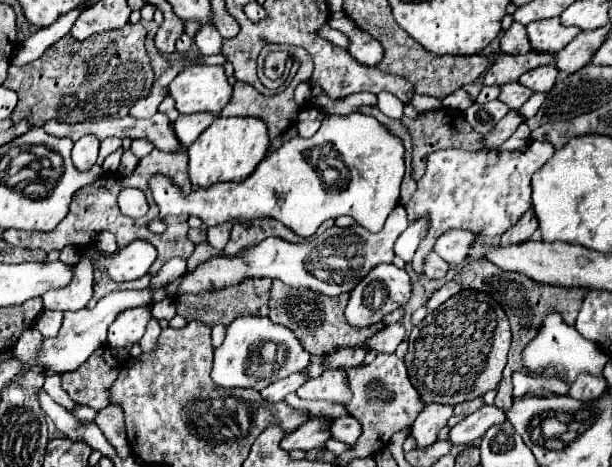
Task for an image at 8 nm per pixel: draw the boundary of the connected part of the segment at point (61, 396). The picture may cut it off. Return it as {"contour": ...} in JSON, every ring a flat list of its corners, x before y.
{"contour":[[49,374,47,378,45,378,45,384,43,384,43,390,57,402,57,404,61,404,63,408,67,408,67,410,73,410,77,404,67,396,67,392,61,388,61,374]]}

